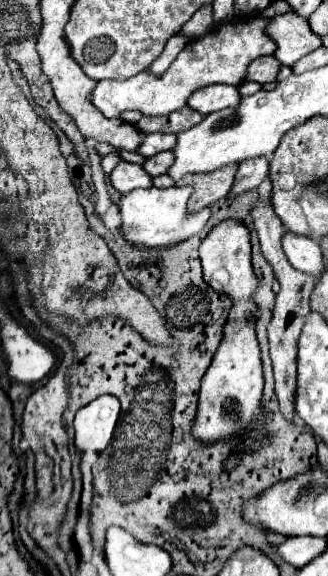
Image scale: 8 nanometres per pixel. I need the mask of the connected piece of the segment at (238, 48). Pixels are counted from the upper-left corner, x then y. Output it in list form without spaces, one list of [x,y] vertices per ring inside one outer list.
[[[241,17],[225,25],[221,23],[219,27],[215,27],[215,33],[207,33],[203,39],[187,43],[187,47],[161,77],[153,77],[143,71],[123,81],[99,81],[91,95],[91,101],[105,117],[119,117],[127,109],[137,109],[143,115],[169,115],[187,107],[187,99],[201,87],[215,83],[241,85],[247,79],[247,67],[251,61],[275,53],[275,41],[265,35],[267,23],[269,19],[265,17]]]

